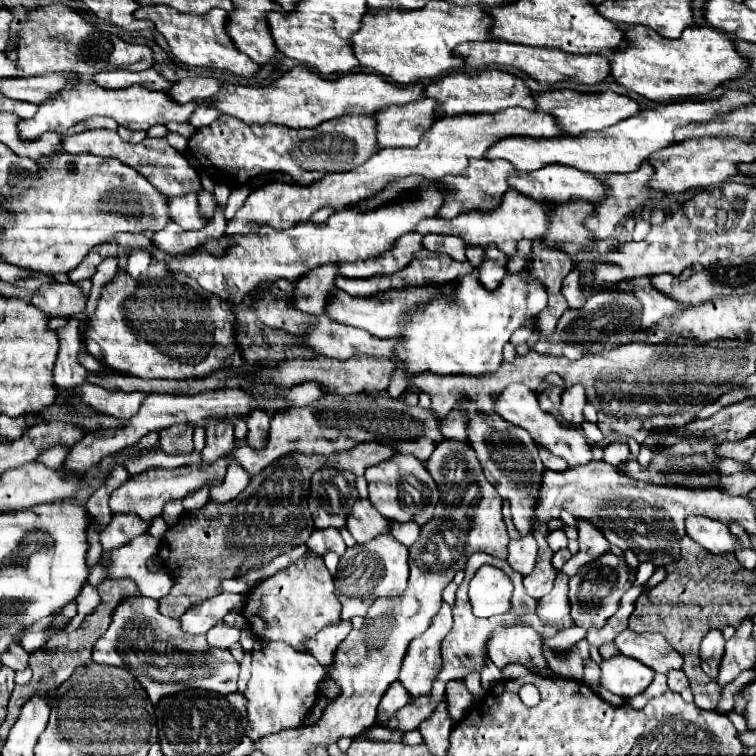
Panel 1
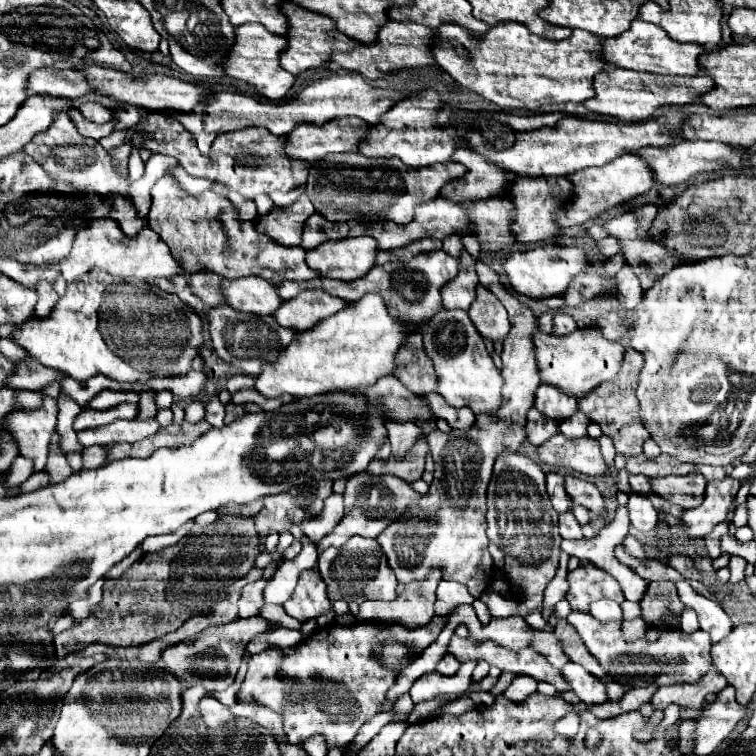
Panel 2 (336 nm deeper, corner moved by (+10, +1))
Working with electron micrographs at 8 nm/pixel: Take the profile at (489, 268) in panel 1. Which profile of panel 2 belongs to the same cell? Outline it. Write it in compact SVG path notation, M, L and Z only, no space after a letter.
M473 270L459 272L451 282L447 282L441 288L443 308L447 308L447 310L453 310L453 308L467 310L469 304L473 302L473 292L475 292L477 284L479 284L477 274Z

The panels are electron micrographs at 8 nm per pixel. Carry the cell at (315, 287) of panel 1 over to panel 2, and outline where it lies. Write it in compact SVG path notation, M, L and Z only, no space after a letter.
M259 276L223 280L223 298L233 310L257 316L269 316L281 306L277 286L267 284L267 280L261 280Z

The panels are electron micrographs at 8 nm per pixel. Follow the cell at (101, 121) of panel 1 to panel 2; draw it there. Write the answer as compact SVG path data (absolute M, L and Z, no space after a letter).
M83 102L79 106L79 110L81 110L81 114L87 120L91 120L91 122L97 124L106 123L112 117L112 110L107 108L107 106L103 106L103 104L97 104L97 102Z

